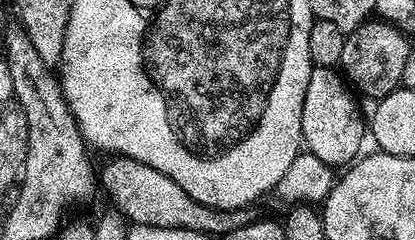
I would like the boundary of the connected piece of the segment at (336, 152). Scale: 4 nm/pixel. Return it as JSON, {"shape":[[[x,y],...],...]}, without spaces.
{"shape":[[[313,68],[310,83],[306,87],[306,99],[302,103],[302,141],[307,152],[313,153],[322,163],[333,167],[348,167],[361,156],[360,148],[366,141],[366,117],[360,114],[356,106],[353,90],[346,84],[345,78],[335,68]]]}

